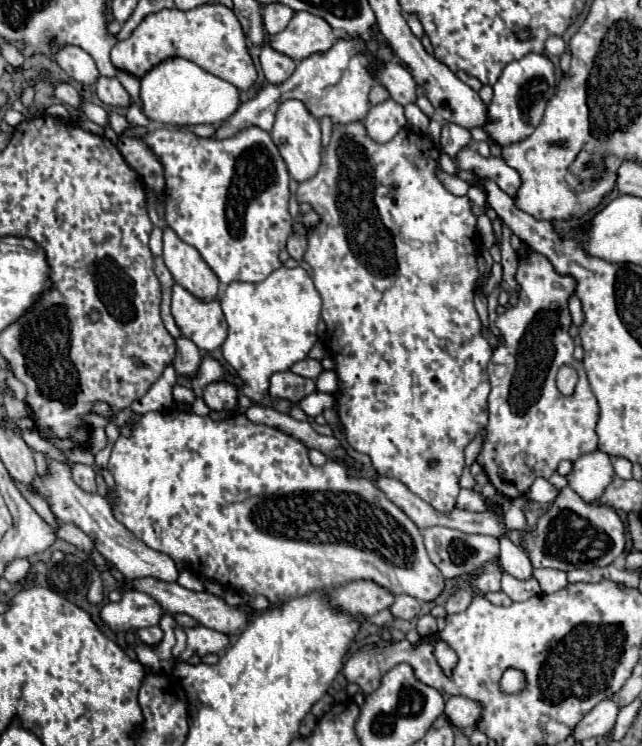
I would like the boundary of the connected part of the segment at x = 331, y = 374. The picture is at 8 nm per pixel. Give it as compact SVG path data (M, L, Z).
M334 369L322 371L320 377L316 379L316 387L318 387L318 391L322 391L322 393L334 395L334 393L338 391L338 385L340 385L340 379L338 379L338 373L336 373Z

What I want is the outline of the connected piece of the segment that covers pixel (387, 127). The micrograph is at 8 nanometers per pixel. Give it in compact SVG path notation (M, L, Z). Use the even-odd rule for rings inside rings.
M386 99L378 105L372 105L364 125L368 129L368 135L376 143L386 143L390 141L400 129L406 127L406 117L404 117L404 107L396 103L394 99Z

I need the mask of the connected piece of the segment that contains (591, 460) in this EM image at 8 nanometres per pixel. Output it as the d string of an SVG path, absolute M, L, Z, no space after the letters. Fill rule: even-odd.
M600 449L584 453L572 461L572 471L566 475L568 485L588 503L596 501L614 477L612 457Z

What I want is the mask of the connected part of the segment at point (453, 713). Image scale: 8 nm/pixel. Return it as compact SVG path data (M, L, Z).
M450 697L446 701L444 715L448 717L448 721L454 727L468 729L468 727L472 727L478 721L480 705L476 705L476 701L468 701L466 697Z

